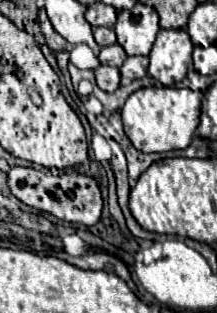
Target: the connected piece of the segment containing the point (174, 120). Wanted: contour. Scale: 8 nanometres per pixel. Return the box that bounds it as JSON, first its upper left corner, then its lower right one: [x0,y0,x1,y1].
[123,86,201,152]

